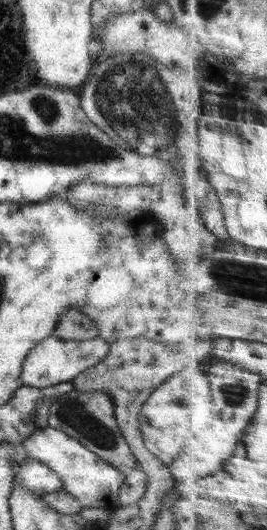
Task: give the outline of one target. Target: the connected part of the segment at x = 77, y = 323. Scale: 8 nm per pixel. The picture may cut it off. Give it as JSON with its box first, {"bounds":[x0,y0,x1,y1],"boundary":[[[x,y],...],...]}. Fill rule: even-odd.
{"bounds":[53,307,98,341],"boundary":[[[69,307],[61,314],[53,335],[64,340],[87,341],[98,337],[95,320],[79,311],[79,307]]]}

